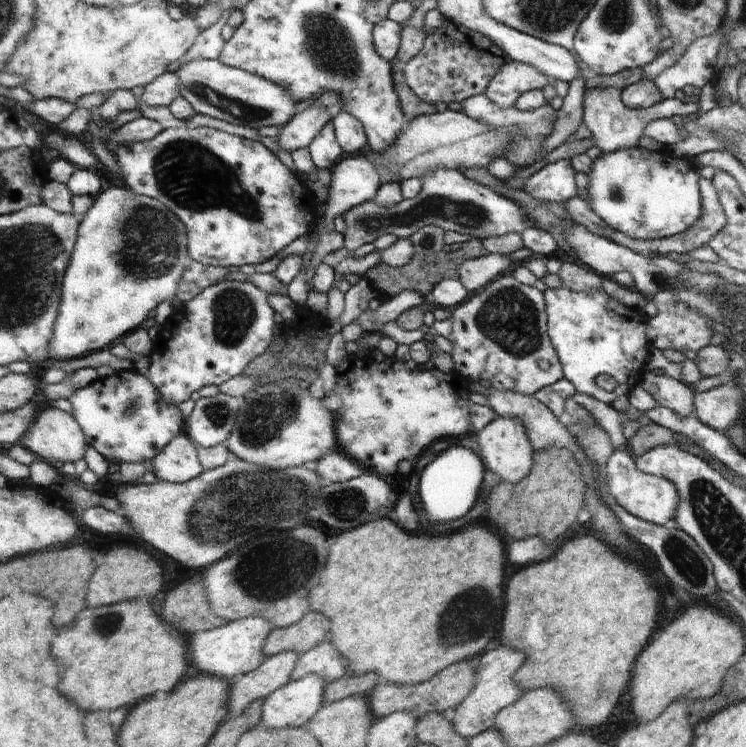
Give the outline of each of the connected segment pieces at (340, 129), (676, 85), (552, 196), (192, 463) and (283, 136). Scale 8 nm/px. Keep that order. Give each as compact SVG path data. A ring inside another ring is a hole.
M340 111L340 114L337 114L331 121L335 128L338 144L346 154L360 152L362 148L366 148L366 144L369 144L365 127L353 115Z
M722 28L710 36L696 39L674 66L664 70L653 80L660 96L669 99L684 86L702 88L712 82L716 56L723 40Z
M560 159L531 174L523 190L538 200L565 203L577 194L576 173L570 160Z
M188 435L174 437L152 460L160 481L185 483L204 472L198 448Z
M308 107L288 121L282 128L280 136L274 138L287 152L294 149L308 149L311 140L330 120L326 111L316 107Z

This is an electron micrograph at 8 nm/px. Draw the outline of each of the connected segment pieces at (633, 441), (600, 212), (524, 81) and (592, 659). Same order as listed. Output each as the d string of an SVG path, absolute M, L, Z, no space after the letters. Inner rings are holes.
M651 422L640 425L636 434L626 442L630 454L639 458L645 452L653 449L656 445L667 445L675 442L675 436L671 430Z
M633 146L602 153L593 160L588 175L589 207L610 229L633 239L674 237L692 228L701 218L698 174L669 150L650 152Z
M510 60L501 66L484 95L501 109L507 109L513 107L522 94L545 86L550 86L550 75L545 75L534 65Z
M596 536L564 540L556 552L558 554L554 554L550 560L524 566L520 572L510 576L510 582L506 584L508 608L502 628L502 642L508 648L520 648L526 652L526 666L521 666L513 676L517 684L528 691L558 689L571 704L579 728L584 728L584 724L590 726L598 724L598 720L604 722L618 704L620 694L631 684L632 664L636 656L645 650L644 646L650 642L656 626L660 596L648 582L648 576L638 562L618 554L606 541L602 542Z

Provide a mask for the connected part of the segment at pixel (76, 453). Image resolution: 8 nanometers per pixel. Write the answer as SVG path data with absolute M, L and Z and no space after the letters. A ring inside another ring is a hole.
M55 407L46 408L22 440L40 458L50 462L76 462L91 446L77 419Z

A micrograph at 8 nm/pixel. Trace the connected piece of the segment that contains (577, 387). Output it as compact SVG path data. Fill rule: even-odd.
M562 285L560 288L547 288L544 292L547 313L549 337L557 349L561 365L564 367L564 378L571 382L570 390L582 395L588 395L601 403L612 405L620 396L628 396L630 390L640 384L644 374L648 371L648 328L649 322L642 309L626 307L620 301L608 295L604 289L590 289L587 291L573 291ZM598 374L612 376L618 387L613 391L603 391L594 383Z

